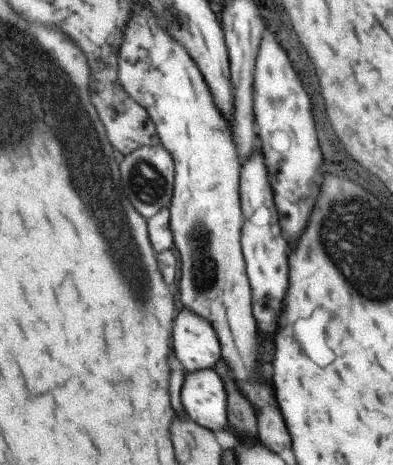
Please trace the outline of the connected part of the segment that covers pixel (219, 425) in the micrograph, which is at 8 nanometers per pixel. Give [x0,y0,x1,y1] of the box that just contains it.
[182,368,230,432]

